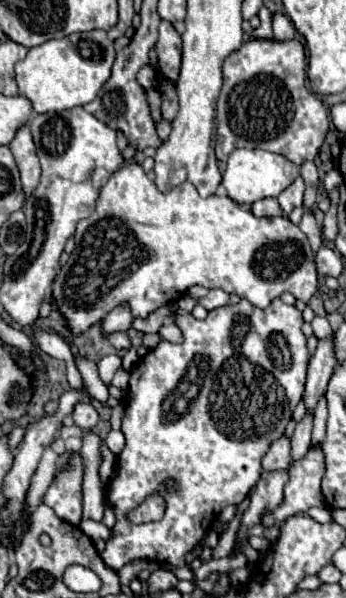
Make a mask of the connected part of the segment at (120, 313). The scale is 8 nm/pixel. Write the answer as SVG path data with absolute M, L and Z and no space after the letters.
M118 305L108 313L108 317L102 321L102 335L108 337L116 331L126 331L132 323L132 313L128 313L128 305Z

